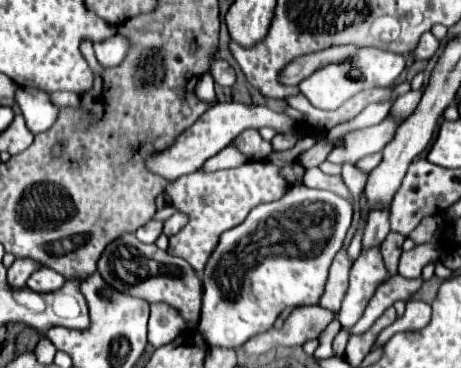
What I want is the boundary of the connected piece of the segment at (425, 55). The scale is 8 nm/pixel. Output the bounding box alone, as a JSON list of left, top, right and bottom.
[414,32,438,60]

